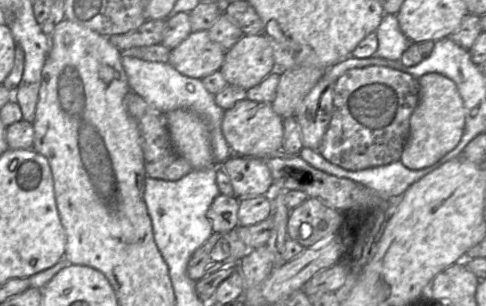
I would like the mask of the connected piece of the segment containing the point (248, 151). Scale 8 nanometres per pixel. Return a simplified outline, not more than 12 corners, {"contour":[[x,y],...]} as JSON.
{"contour":[[248,99],[224,112],[234,155],[283,152],[283,118],[271,102]]}

